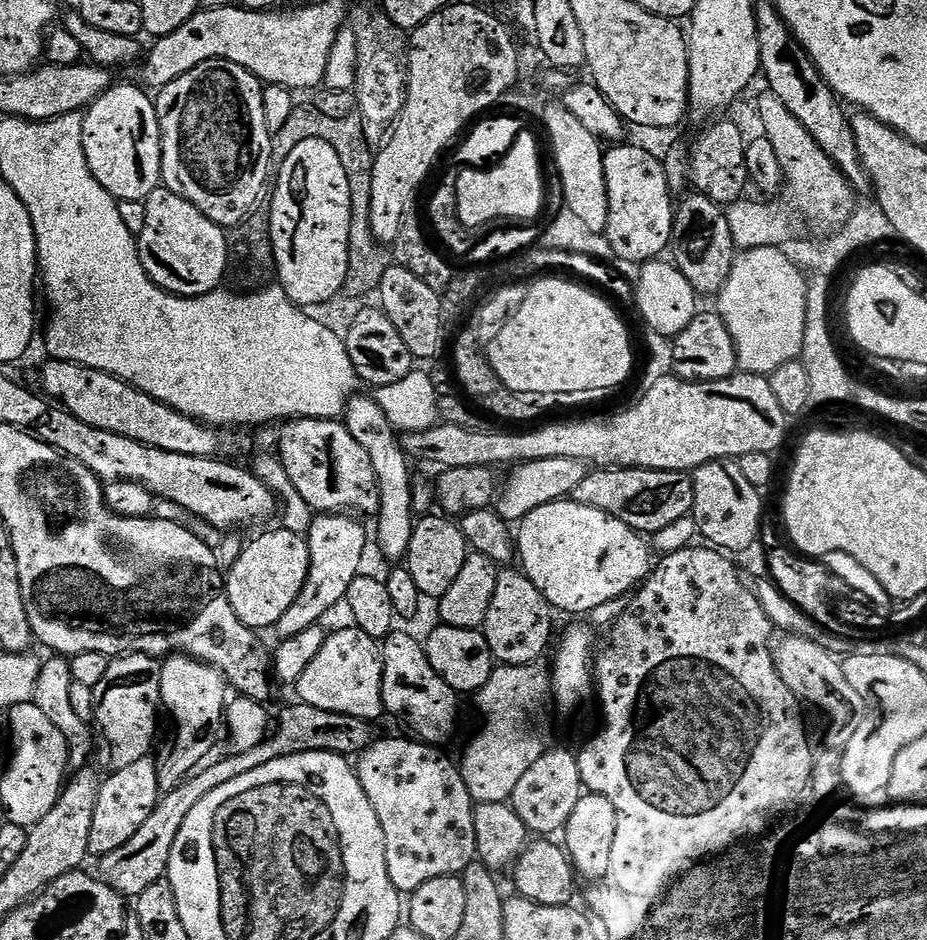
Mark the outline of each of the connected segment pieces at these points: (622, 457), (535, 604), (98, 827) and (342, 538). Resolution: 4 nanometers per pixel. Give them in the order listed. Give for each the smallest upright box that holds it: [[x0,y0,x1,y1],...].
[[402,373,788,472],[482,571,554,666],[88,755,162,858],[274,514,366,640]]

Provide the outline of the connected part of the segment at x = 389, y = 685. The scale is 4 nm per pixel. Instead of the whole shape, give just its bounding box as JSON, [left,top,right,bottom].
[380,630,458,746]

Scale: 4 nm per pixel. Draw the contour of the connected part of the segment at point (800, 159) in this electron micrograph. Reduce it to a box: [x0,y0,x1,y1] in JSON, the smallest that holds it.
[727,91,854,250]

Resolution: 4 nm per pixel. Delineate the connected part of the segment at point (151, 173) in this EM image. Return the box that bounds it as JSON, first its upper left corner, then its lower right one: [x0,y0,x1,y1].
[83,84,161,202]

